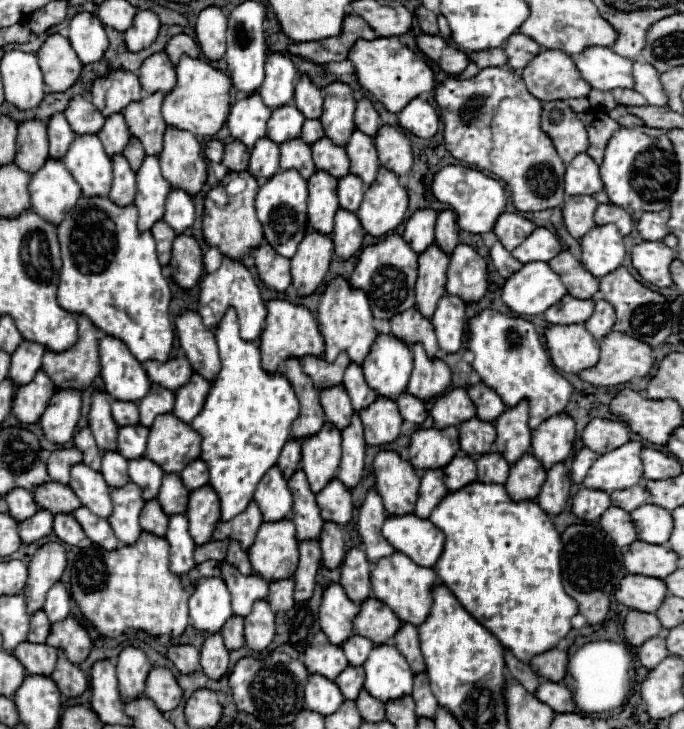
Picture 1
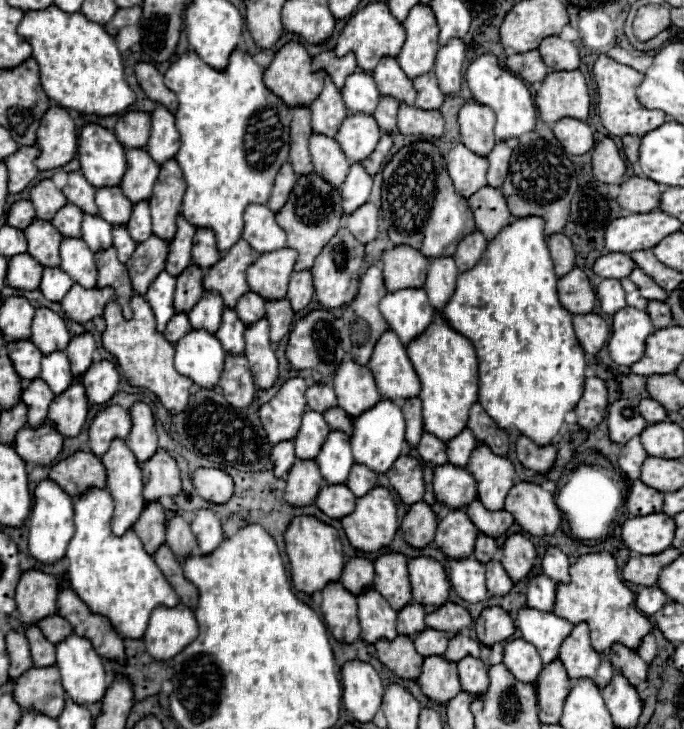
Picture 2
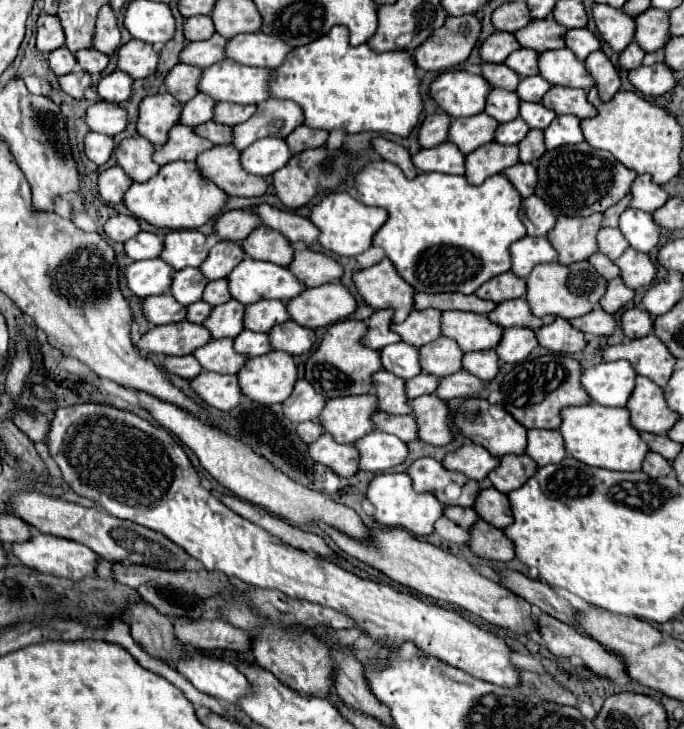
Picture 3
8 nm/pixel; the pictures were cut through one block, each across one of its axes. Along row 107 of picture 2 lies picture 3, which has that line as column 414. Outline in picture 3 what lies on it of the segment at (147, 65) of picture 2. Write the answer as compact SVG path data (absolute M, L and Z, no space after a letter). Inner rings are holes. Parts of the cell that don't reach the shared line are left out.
M374 138L374 140L372 140L372 146L374 146L374 150L376 150L386 162L392 162L392 164L400 166L408 178L414 178L414 176L418 174L416 166L412 164L412 156L410 156L410 152L408 152L404 146L396 144L396 142L388 140L388 138Z

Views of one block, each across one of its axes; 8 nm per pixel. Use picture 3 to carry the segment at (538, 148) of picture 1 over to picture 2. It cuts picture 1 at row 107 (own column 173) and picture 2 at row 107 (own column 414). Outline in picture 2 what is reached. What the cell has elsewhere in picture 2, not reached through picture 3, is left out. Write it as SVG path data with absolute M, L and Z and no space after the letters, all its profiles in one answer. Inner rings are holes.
M600 54L596 64L594 64L594 80L598 86L598 114L604 124L604 128L612 136L624 136L624 134L634 134L634 136L644 136L650 130L656 130L666 122L666 112L662 110L648 110L638 102L636 88L642 84L644 74L634 70L632 66L618 64L616 60L608 58L606 54Z

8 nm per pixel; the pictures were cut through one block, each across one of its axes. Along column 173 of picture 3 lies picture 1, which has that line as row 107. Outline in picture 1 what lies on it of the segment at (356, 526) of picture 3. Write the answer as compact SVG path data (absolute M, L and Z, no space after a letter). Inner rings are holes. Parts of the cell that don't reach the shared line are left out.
M414 98L398 112L398 124L418 138L428 138L438 132L440 116L432 104L422 98Z

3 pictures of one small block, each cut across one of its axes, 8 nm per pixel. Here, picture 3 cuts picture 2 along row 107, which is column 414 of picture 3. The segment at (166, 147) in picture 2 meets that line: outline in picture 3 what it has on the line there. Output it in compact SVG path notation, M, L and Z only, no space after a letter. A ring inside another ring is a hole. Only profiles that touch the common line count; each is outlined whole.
M444 142L440 146L420 150L416 156L412 156L412 162L416 162L416 168L422 172L444 172L444 174L464 174L466 156L456 148L456 144Z

